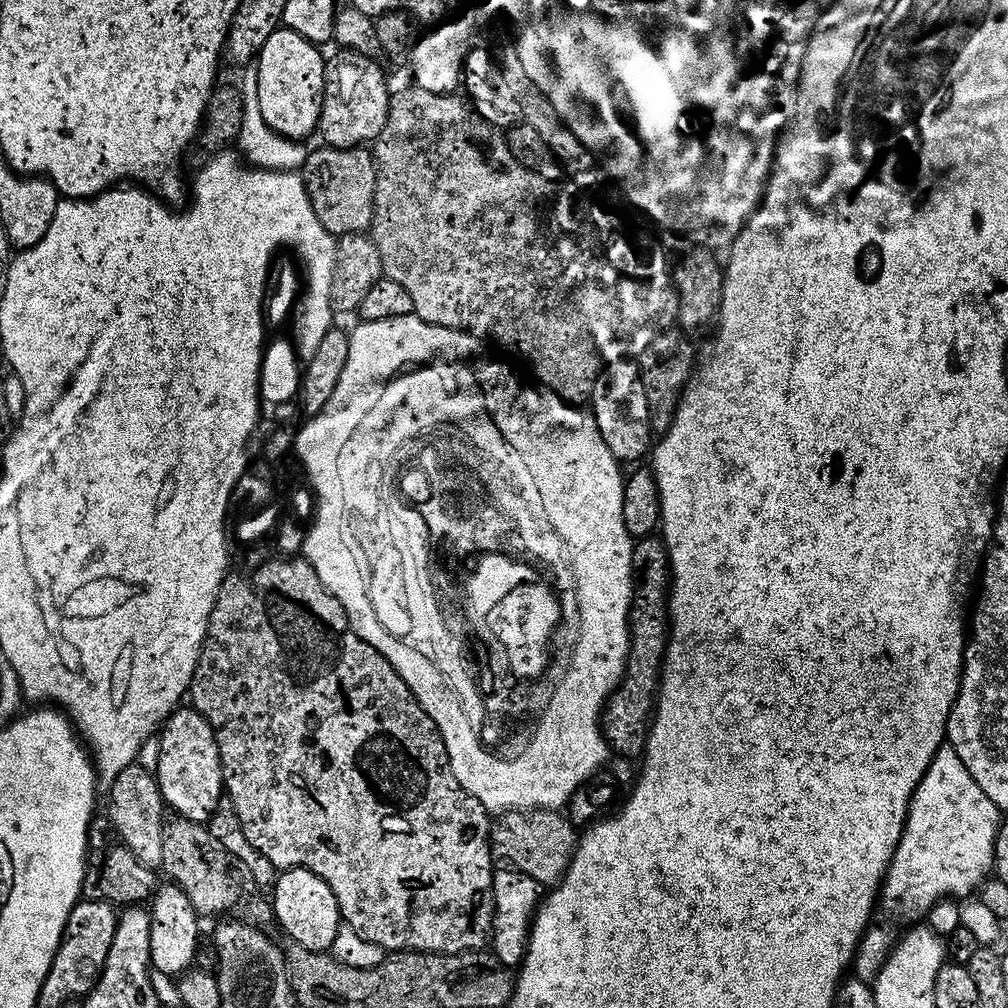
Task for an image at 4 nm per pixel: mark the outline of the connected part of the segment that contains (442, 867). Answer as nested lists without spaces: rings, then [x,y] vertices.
[[[303,558],[277,559],[265,559],[247,573],[249,576],[229,574],[224,577],[190,685],[191,707],[201,712],[214,730],[224,775],[224,792],[238,814],[238,822],[242,822],[242,834],[250,838],[250,846],[254,846],[254,850],[265,856],[277,870],[308,868],[318,874],[318,878],[330,886],[338,902],[341,921],[366,938],[366,942],[374,942],[389,953],[483,949],[490,940],[494,911],[488,809],[468,792],[461,777],[450,766],[448,751],[434,718],[422,710],[418,698],[414,698],[410,686],[402,682],[398,670],[394,670],[370,642],[362,642],[358,634],[349,630],[348,615],[342,610],[342,602],[322,586],[322,578],[314,574],[314,566]]]

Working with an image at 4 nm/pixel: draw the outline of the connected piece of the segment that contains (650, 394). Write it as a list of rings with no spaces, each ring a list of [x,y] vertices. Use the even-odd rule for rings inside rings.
[[[673,326],[658,338],[654,338],[654,342],[650,342],[650,346],[646,346],[644,353],[638,357],[642,390],[646,390],[648,417],[653,433],[667,432],[668,427],[674,422],[680,397],[683,396],[684,389],[687,388],[698,364],[696,348],[697,345],[689,336],[685,336],[679,327]]]

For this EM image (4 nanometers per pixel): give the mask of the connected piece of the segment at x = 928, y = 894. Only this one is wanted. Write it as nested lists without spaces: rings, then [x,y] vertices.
[[[947,742],[941,744],[926,774],[918,782],[912,800],[908,803],[908,817],[904,823],[904,833],[898,842],[888,872],[884,876],[884,883],[880,885],[880,894],[874,909],[874,922],[869,923],[867,932],[860,939],[860,944],[856,948],[856,959],[850,965],[855,979],[867,985],[875,981],[880,967],[887,962],[888,955],[896,947],[896,941],[902,932],[900,924],[912,926],[923,921],[928,911],[940,900],[971,897],[980,885],[989,879],[993,871],[994,842],[998,834],[1001,815],[1000,807],[990,802],[990,798],[986,798],[982,786],[978,786],[970,770],[962,766],[962,758],[958,758],[951,744]]]

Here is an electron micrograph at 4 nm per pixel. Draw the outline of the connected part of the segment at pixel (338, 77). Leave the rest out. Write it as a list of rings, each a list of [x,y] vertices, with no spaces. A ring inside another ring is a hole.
[[[347,50],[337,53],[324,66],[324,101],[318,132],[324,135],[323,143],[329,148],[364,146],[375,141],[382,126],[386,126],[390,87],[384,81],[379,59]]]

